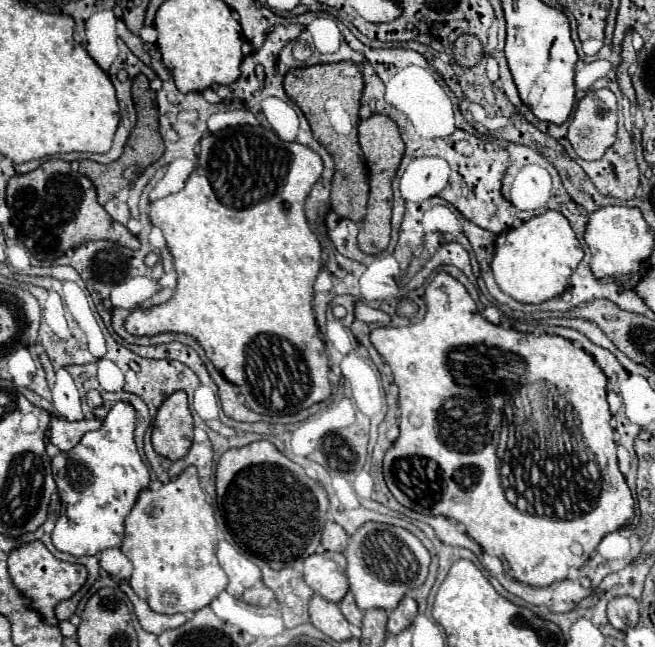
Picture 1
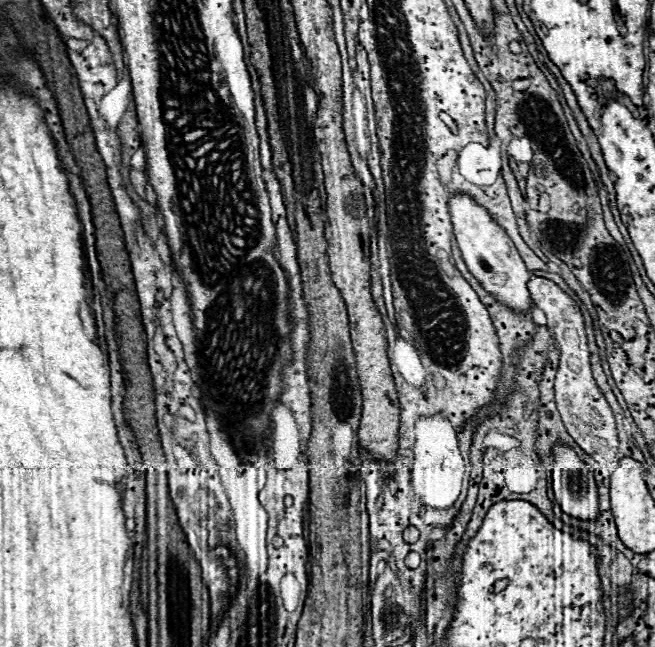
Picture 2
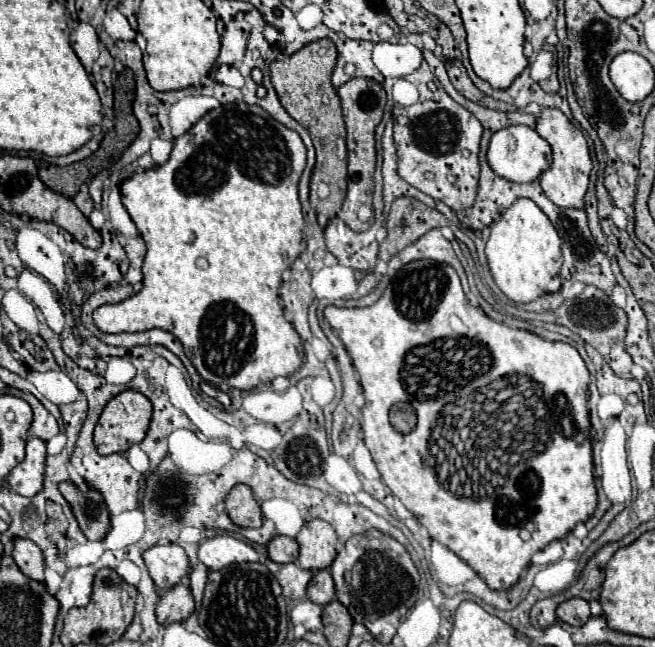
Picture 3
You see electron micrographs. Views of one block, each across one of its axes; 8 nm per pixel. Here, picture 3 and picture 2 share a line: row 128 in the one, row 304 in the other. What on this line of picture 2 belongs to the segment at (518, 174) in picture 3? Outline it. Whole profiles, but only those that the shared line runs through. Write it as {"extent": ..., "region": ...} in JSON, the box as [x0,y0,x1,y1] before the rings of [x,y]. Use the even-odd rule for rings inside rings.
{"extent":[450,194,532,312],"region":[[[458,194],[450,200],[450,214],[454,224],[454,236],[458,248],[462,252],[462,260],[466,262],[470,274],[482,284],[482,288],[500,300],[500,304],[512,308],[514,312],[530,312],[532,310],[532,296],[528,292],[528,280],[532,274],[528,272],[524,260],[520,258],[516,246],[508,238],[508,234],[490,218],[490,214],[476,204],[470,196]]]}

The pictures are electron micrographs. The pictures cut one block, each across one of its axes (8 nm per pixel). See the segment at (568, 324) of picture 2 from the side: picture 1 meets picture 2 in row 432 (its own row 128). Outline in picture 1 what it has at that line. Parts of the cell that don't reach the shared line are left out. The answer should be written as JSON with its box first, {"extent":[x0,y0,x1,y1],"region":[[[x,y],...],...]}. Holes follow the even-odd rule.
{"extent":[568,88,616,160],"region":[[[602,88],[602,90],[592,90],[588,92],[580,102],[574,112],[574,120],[570,122],[568,130],[568,140],[572,142],[576,154],[584,160],[600,160],[604,152],[614,144],[616,138],[616,96],[614,92]]]}

